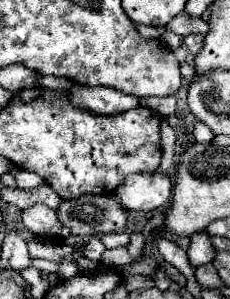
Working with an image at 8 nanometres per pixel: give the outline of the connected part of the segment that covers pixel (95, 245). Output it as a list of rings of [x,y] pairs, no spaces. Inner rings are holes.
[[[93,238],[82,248],[82,252],[85,257],[99,261],[105,249],[105,246],[99,239]]]

